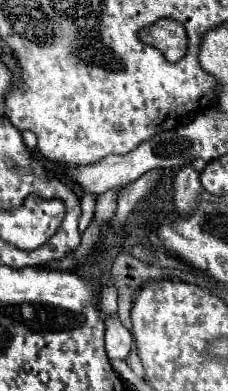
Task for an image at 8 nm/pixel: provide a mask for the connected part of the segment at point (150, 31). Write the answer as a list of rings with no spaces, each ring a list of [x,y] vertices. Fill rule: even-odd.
[[[160,19],[160,21],[140,29],[138,35],[140,35],[142,43],[156,47],[172,63],[180,61],[186,53],[186,31],[180,25],[180,21]]]

